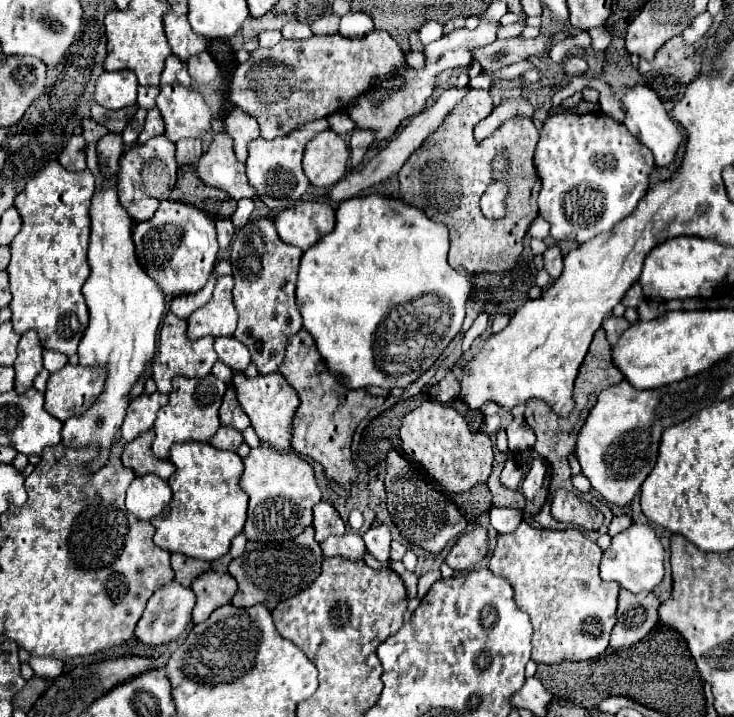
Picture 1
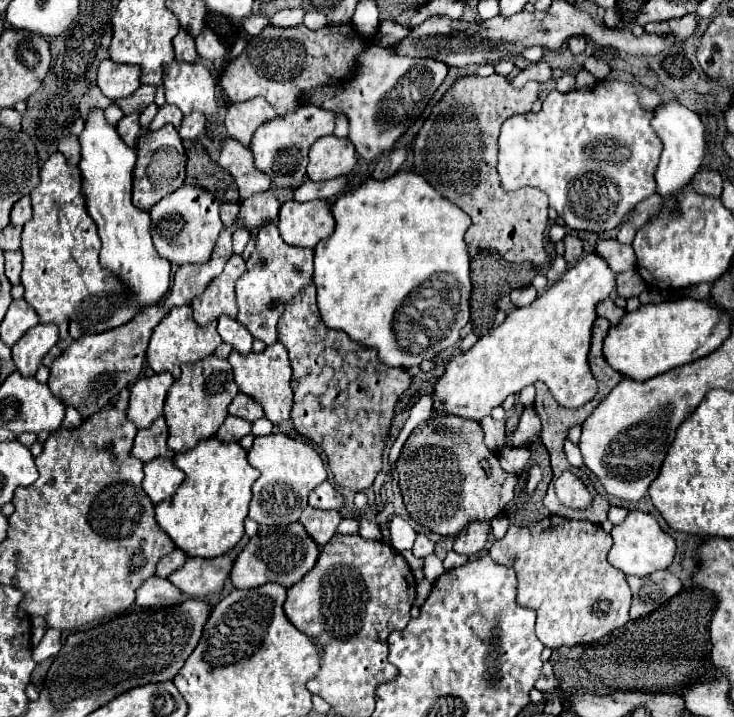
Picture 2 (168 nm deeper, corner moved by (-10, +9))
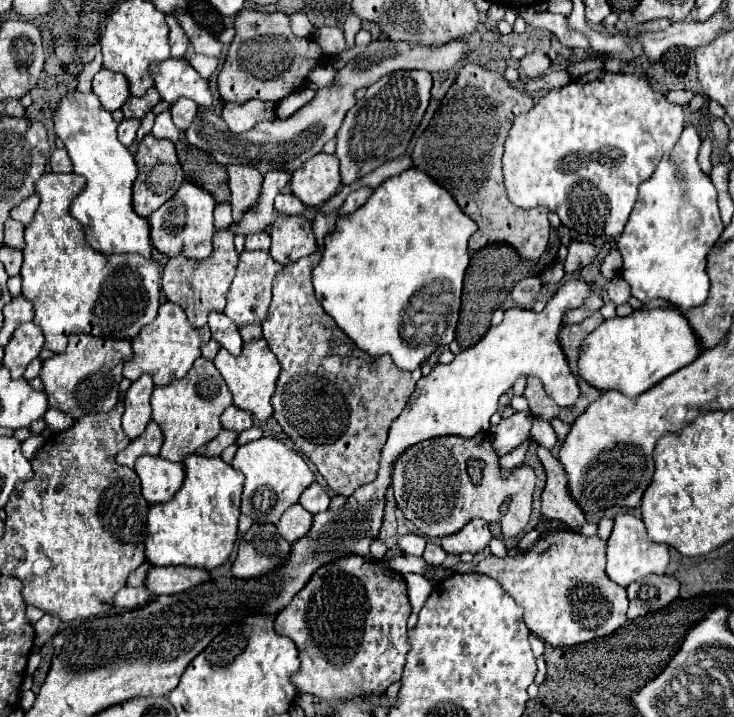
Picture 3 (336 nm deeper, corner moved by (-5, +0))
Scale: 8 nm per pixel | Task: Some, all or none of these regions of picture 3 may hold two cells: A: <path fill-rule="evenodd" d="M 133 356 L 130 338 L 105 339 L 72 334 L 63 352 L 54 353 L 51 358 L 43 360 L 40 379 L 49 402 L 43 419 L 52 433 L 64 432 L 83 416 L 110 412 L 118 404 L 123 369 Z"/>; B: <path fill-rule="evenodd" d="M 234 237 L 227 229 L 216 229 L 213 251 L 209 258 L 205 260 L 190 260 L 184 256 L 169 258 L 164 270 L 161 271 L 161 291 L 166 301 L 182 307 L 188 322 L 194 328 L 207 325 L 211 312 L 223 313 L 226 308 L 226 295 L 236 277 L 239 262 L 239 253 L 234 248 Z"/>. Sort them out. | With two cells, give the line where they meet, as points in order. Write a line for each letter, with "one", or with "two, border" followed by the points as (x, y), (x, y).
A: two, border (49, 407), (56, 407), (65, 412), (74, 421)
B: one

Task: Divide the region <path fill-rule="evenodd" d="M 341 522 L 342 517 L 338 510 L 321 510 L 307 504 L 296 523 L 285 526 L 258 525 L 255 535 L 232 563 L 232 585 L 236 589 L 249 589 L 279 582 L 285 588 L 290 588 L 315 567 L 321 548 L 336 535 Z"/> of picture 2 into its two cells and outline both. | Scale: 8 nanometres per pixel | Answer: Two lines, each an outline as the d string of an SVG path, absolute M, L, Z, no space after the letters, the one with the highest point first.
M307 504L307 507L303 508L298 522L303 525L304 530L317 543L317 546L322 548L336 535L342 517L338 510L321 510Z
M299 522L285 526L258 525L255 535L249 539L249 543L232 563L232 585L236 589L249 589L279 582L285 588L290 588L315 567L320 550L320 546L317 546Z

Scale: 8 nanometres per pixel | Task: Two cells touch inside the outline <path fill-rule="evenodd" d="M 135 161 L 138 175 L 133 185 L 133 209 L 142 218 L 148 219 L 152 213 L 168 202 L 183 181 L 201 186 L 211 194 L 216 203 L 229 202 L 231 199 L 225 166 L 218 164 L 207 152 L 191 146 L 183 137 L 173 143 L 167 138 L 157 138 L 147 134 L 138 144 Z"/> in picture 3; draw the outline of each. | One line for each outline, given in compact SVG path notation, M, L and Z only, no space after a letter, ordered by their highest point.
M152 134L144 136L138 144L135 161L138 175L133 185L133 209L138 216L148 219L152 213L176 194L185 178L176 155L175 143L167 138L157 138Z
M183 137L175 142L175 150L183 170L185 181L190 181L197 186L201 186L206 192L211 194L216 203L230 201L231 192L228 186L229 179L225 166L218 164L207 152L191 146Z

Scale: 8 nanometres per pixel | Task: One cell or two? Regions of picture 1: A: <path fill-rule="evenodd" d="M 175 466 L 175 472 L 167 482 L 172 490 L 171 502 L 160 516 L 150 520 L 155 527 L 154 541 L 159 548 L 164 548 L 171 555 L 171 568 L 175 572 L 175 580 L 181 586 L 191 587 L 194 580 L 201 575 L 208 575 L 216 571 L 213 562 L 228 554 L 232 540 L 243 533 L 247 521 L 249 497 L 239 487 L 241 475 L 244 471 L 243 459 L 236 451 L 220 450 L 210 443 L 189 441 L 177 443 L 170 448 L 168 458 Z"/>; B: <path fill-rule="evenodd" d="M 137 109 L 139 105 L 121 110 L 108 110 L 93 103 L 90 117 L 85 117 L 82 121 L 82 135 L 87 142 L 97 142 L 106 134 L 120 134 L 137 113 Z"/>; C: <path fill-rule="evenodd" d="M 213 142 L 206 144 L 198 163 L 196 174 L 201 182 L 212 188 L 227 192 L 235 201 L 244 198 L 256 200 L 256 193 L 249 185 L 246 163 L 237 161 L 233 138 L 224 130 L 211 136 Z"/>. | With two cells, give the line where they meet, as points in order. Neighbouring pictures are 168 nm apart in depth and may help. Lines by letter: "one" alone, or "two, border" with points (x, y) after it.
A: two, border (172, 553), (184, 553), (212, 563)
B: two, border (90, 116), (100, 124), (110, 132)
C: one

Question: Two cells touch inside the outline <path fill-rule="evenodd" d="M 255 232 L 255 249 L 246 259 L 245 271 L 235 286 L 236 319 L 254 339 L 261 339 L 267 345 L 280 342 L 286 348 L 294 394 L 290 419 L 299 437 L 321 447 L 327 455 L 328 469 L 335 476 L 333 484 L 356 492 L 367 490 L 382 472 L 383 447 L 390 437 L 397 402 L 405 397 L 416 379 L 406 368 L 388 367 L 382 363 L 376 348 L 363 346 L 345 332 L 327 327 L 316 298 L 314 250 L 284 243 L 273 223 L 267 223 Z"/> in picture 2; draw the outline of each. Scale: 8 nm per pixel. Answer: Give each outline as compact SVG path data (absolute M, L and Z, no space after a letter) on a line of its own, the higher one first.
M267 223L266 226L256 231L257 243L253 253L246 259L246 268L235 286L236 293L236 319L254 339L261 339L267 345L278 342L277 325L279 318L283 315L285 305L292 299L292 296L300 293L314 278L314 250L307 247L293 247L283 242L280 231L276 224Z
M314 280L285 305L278 321L277 336L278 342L286 348L292 368L290 384L294 400L290 419L298 436L323 449L329 461L328 469L335 476L333 484L336 487L356 492L371 488L383 469L383 447L390 437L395 407L415 383L415 377L406 368L386 366L379 360L376 348L363 346L345 332L327 327L317 303Z

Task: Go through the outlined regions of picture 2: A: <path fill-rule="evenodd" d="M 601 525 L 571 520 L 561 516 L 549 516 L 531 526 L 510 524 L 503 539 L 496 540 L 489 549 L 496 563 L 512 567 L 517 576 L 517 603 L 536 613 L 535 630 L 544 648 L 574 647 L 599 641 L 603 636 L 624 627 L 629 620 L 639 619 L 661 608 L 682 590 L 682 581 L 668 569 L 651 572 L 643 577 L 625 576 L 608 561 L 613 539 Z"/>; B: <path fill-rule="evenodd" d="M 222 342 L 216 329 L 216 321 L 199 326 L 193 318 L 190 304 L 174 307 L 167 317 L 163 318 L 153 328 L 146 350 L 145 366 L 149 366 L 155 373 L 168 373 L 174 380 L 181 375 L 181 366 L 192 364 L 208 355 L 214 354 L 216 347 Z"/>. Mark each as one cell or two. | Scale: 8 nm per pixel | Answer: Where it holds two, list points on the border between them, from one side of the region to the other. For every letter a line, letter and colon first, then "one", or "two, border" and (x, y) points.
A: two, border (626, 576), (626, 583), (631, 592), (630, 619)
B: one

